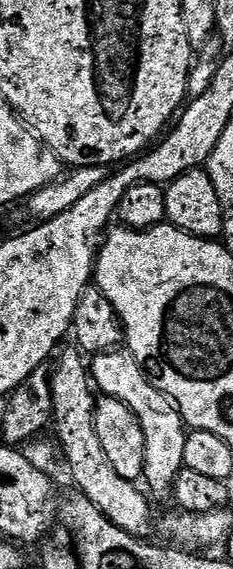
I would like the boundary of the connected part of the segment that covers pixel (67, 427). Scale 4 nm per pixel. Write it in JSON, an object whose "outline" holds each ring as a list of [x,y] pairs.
{"outline":[[[77,350],[64,351],[61,352],[63,355],[58,368],[50,375],[54,410],[52,431],[58,434],[58,443],[62,446],[70,479],[82,490],[79,492],[84,498],[92,501],[92,505],[96,505],[100,513],[104,513],[108,521],[112,521],[112,525],[124,529],[124,533],[132,537],[145,540],[150,531],[151,500],[137,482],[120,477],[120,473],[112,469],[112,461],[108,461],[108,453],[104,453],[104,444],[100,442],[100,433],[96,433],[96,391],[92,386],[92,376],[87,364],[82,364],[83,356]]]}

